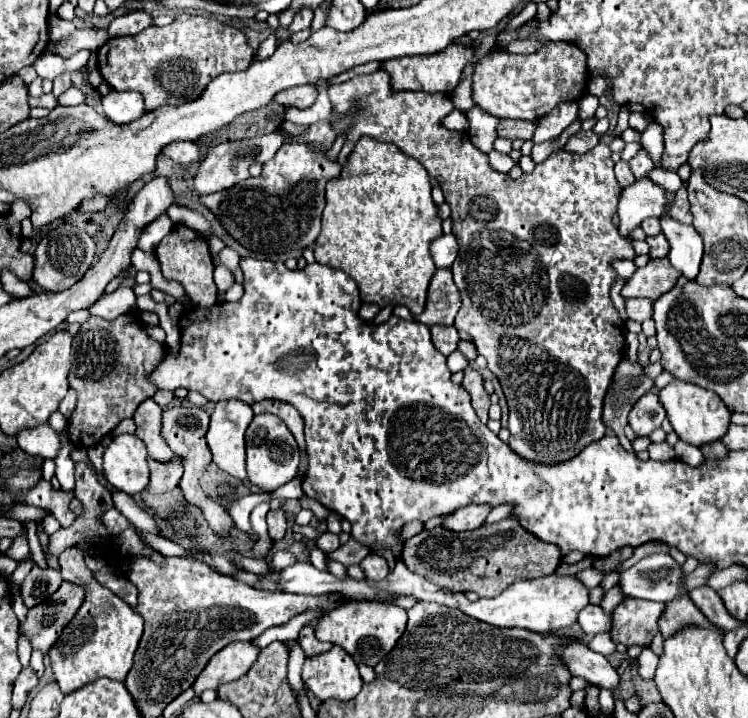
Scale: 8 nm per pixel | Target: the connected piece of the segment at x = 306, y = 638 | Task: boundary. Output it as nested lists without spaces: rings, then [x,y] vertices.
[[[304,626],[304,628],[300,630],[298,642],[300,642],[300,646],[302,646],[302,650],[304,650],[306,656],[316,656],[316,654],[322,654],[322,652],[326,652],[326,650],[332,648],[330,642],[320,642],[320,640],[316,640],[314,630],[312,630],[310,626]]]

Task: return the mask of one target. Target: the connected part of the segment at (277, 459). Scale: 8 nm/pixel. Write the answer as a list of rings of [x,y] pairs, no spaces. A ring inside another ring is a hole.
[[[258,414],[246,430],[246,468],[248,478],[262,492],[274,492],[282,484],[290,482],[298,470],[298,444],[286,424],[274,414]]]

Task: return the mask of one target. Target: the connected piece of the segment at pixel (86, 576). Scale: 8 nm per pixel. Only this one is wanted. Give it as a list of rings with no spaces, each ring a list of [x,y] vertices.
[[[76,546],[66,548],[58,556],[58,562],[60,562],[62,578],[74,584],[80,584],[86,590],[86,600],[80,606],[78,614],[62,630],[60,638],[54,642],[54,646],[48,652],[54,678],[62,694],[76,692],[78,688],[98,678],[110,678],[110,680],[124,682],[128,670],[132,668],[132,656],[142,636],[142,626],[144,626],[142,616],[138,616],[124,600],[120,600],[112,590],[104,588],[92,576],[92,572],[86,568],[84,551],[80,548]]]

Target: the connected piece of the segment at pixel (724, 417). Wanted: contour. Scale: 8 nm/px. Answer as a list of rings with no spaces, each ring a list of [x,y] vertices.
[[[674,378],[668,386],[664,386],[658,392],[658,400],[662,400],[660,404],[666,410],[666,418],[670,420],[670,424],[676,430],[676,434],[680,436],[680,440],[684,440],[688,444],[702,446],[712,440],[718,440],[720,436],[724,436],[726,428],[730,426],[730,410],[726,408],[726,404],[722,404],[720,396],[706,388],[698,388],[696,384]]]

